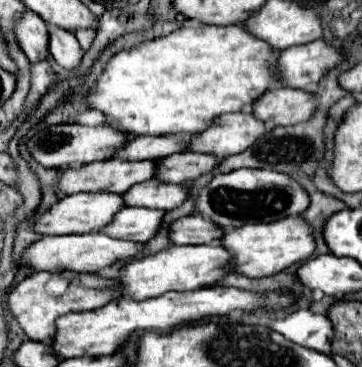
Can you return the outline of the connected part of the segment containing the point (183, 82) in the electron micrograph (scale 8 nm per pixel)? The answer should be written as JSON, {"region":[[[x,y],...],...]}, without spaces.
{"region":[[[188,19],[180,29],[172,31],[154,41],[146,41],[132,51],[116,53],[106,65],[104,73],[90,89],[88,103],[90,107],[102,111],[106,117],[116,119],[116,129],[132,135],[168,135],[168,133],[200,133],[208,129],[216,117],[232,111],[244,111],[258,101],[264,91],[278,85],[274,81],[274,73],[270,73],[270,65],[274,65],[274,57],[280,51],[270,49],[266,41],[254,37],[246,25],[207,25],[197,20]]]}

